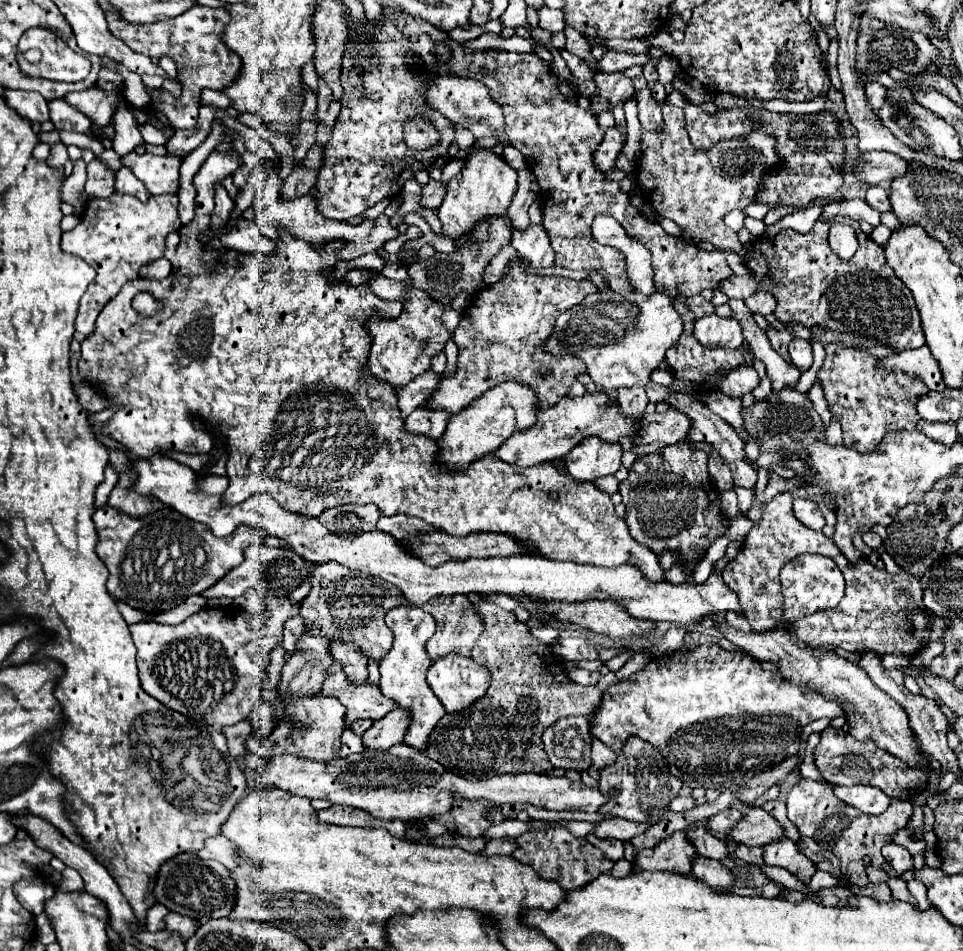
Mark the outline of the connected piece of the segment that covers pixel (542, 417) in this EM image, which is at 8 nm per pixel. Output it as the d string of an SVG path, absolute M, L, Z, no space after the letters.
M604 392L584 394L580 398L564 396L556 406L538 410L536 424L510 436L494 454L502 462L528 468L556 458L564 458L576 444L580 444L584 438L590 438L590 436L598 436L604 442L618 442L618 438L622 436L632 438L632 432L636 430L638 420L626 418L618 406L608 406L608 400L610 398Z

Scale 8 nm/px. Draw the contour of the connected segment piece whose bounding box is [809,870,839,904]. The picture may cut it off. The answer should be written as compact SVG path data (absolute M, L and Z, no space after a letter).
M817 870L814 876L811 878L811 881L809 882L809 887L811 891L814 894L813 900L820 904L820 899L816 896L817 892L821 888L828 888L837 886L839 884L838 878L832 876L831 874L828 874L828 872L824 872L821 870Z

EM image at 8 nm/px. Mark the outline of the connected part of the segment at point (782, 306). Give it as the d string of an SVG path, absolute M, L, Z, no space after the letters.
M838 216L838 222L850 224L856 230L856 234L858 234L860 246L858 246L856 256L852 256L850 260L840 260L830 250L830 246L828 246L828 222L816 220L814 228L810 232L806 232L806 234L800 234L800 232L790 230L790 228L784 228L776 236L772 236L772 240L770 238L754 240L748 256L744 258L744 262L748 266L748 274L746 276L732 274L730 278L724 278L720 282L720 290L726 292L728 298L740 298L740 300L750 298L756 290L770 292L776 298L774 316L776 316L776 320L786 324L786 330L778 330L774 326L768 326L766 328L766 336L770 340L772 348L788 364L792 364L790 356L788 356L788 342L790 342L790 338L794 338L794 334L790 330L794 324L802 324L806 328L822 326L826 330L836 330L836 332L854 332L854 330L858 330L858 332L878 332L880 336L884 336L886 344L896 348L896 350L908 350L908 348L924 346L924 330L922 330L922 324L920 324L918 308L916 308L916 304L912 300L910 290L902 284L902 280L888 266L888 262L884 258L884 248L878 246L870 236L866 236L860 230L856 220Z

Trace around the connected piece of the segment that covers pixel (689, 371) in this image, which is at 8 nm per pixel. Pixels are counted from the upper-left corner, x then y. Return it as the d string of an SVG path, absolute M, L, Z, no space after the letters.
M678 294L674 300L672 300L676 312L680 314L680 318L684 320L684 332L680 336L680 340L676 342L676 346L668 348L666 352L666 362L670 366L670 372L672 376L680 378L680 380L686 380L686 382L692 382L692 384L698 384L698 392L706 392L708 390L708 378L716 372L732 372L736 370L738 366L752 366L754 364L754 356L750 350L746 348L738 348L738 350L710 350L710 348L704 348L692 334L692 322L694 322L694 314L690 312L690 308L686 306L686 298L682 294Z

